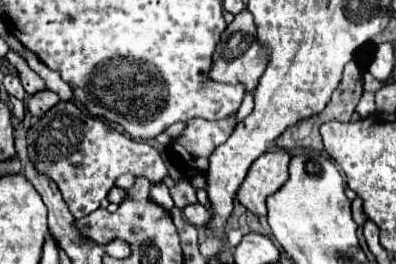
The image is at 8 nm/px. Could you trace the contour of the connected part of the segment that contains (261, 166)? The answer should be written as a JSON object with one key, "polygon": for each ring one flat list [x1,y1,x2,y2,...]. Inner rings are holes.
{"polygon":[[284,150,262,154,250,166,240,190,236,192,236,200,256,216,266,216,266,198,286,182,288,162,290,154]]}

